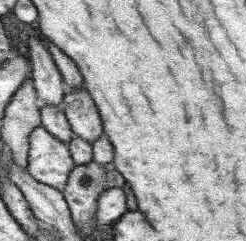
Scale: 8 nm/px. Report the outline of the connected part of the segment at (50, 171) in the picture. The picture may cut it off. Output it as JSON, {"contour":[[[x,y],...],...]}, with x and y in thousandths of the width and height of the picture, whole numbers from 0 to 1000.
{"contour":[[[183,523],[130,552],[126,643],[114,697],[179,763],[220,780],[272,784],[289,722],[313,693],[293,639],[289,593],[244,581]]]}

